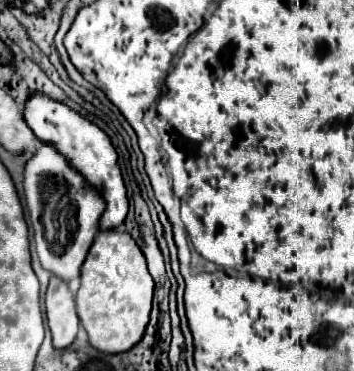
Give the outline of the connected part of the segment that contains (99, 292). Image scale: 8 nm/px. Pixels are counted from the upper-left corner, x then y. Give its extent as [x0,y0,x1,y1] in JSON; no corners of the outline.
[75,229,153,353]

